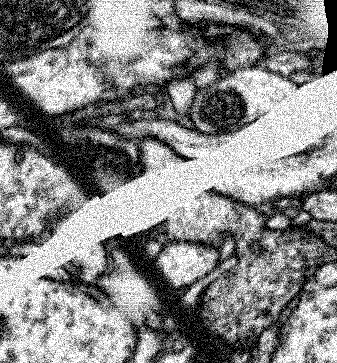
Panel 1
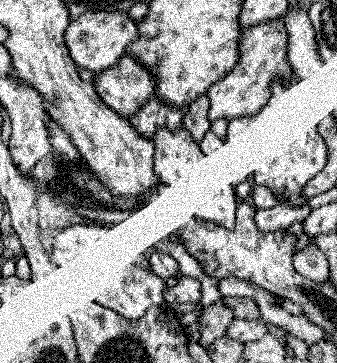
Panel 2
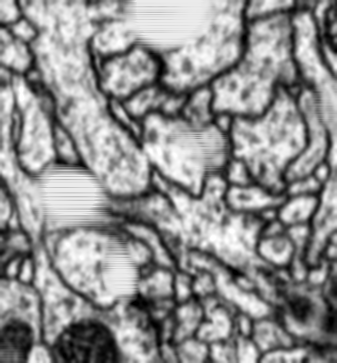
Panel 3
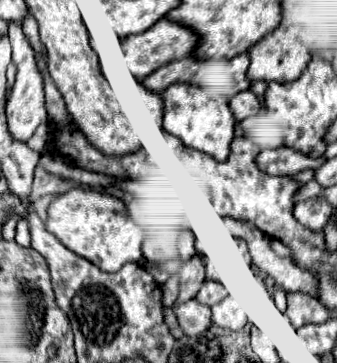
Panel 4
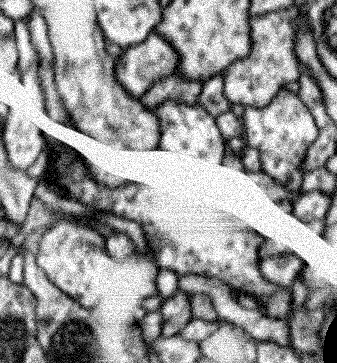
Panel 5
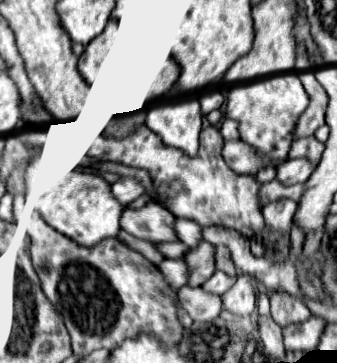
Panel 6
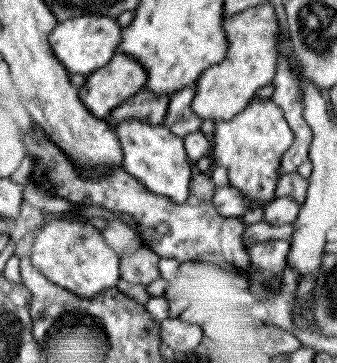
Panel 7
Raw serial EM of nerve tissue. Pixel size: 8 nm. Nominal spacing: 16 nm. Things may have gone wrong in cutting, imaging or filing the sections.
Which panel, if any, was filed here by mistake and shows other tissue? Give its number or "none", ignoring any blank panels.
1

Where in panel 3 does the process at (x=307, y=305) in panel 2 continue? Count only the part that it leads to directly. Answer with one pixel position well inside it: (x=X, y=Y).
(x=207, y=224)

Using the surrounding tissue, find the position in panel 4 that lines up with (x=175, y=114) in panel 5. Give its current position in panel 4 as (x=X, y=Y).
(x=181, y=96)

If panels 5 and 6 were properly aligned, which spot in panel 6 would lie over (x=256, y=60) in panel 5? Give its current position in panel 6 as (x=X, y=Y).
(x=255, y=54)

